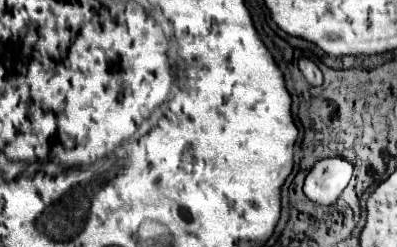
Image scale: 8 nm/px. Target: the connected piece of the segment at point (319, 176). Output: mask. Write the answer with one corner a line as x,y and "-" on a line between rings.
342,158
318,160
306,174
304,194
322,206
334,204
352,176
352,164

